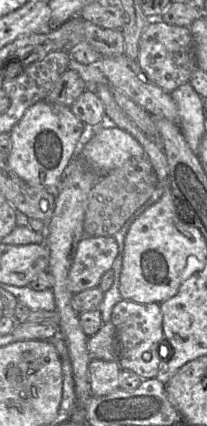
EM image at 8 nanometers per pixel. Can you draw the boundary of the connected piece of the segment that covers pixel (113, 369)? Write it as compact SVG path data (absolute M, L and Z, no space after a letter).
M92 358L88 365L91 394L93 396L104 396L118 389L121 370L118 361Z

